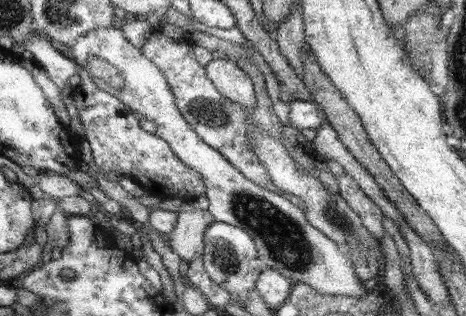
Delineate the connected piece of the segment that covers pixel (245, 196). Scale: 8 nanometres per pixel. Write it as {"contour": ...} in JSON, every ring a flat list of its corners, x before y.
{"contour":[[108,26,91,30,72,45,71,51,73,60,88,70,91,78,100,88,116,95,131,110,139,114,140,126,144,130,164,138,171,145,171,148,174,149,176,156,184,161,184,164,202,174,204,181,206,181,206,187,208,187,206,196,209,200,208,208,212,215,218,221,224,221,248,231,256,241,260,259,262,259,266,269,278,270,285,277,292,279,294,283,307,282,312,288,324,294,364,297,371,290,371,284,362,282,356,276,355,265,350,260,350,256,343,251,336,240,332,240,320,228,316,228,307,219,307,214,302,208,294,204,288,197,280,195,280,192,272,192,271,189,264,188,264,185,256,184,255,181,244,176,244,173,240,172,240,169,237,169,220,151,204,142,203,138,195,132,192,124,186,120,179,105,176,104,176,96,172,92,172,86,168,82,167,77,154,61,149,60,141,52,141,48,128,41,122,28]]}

